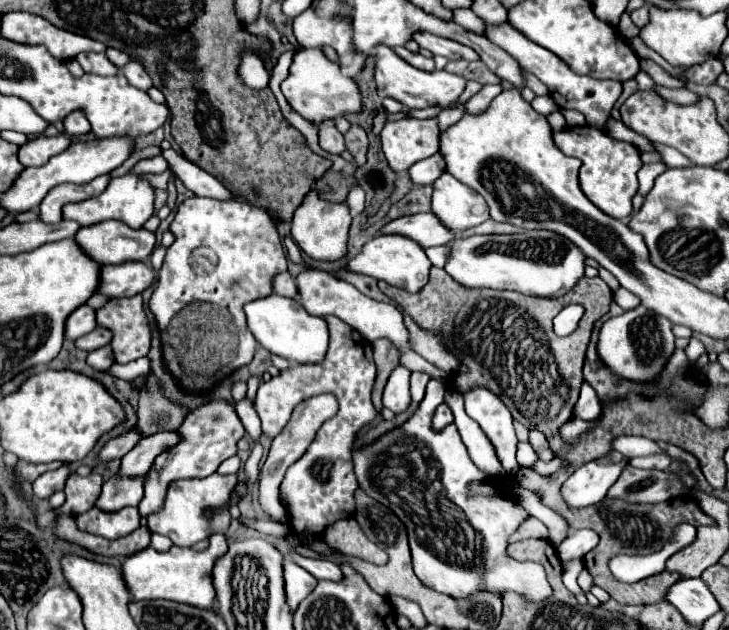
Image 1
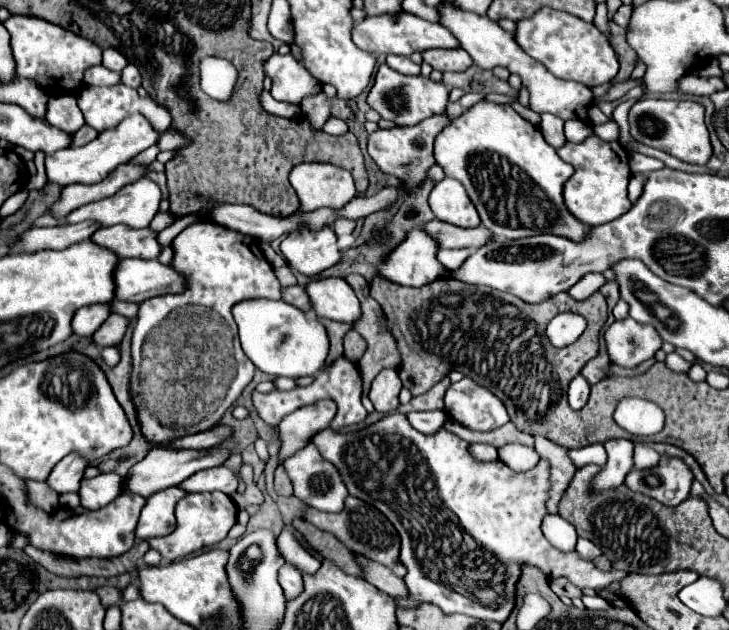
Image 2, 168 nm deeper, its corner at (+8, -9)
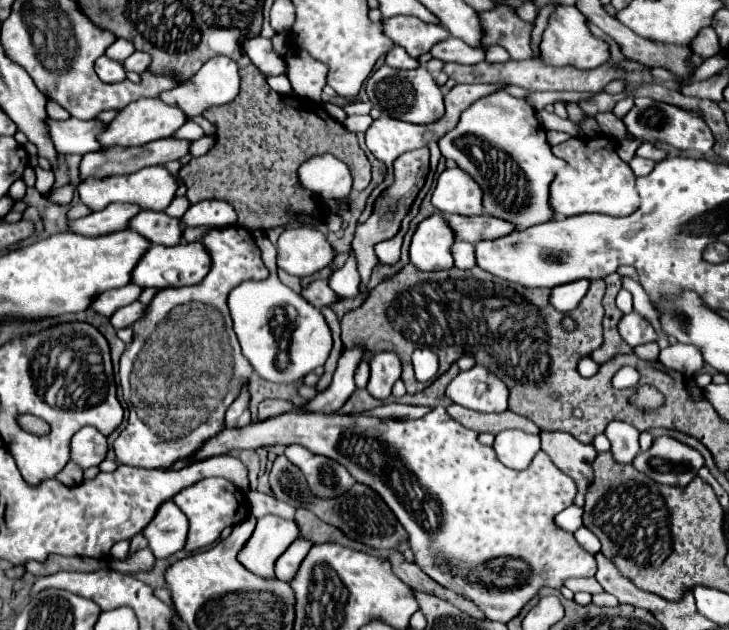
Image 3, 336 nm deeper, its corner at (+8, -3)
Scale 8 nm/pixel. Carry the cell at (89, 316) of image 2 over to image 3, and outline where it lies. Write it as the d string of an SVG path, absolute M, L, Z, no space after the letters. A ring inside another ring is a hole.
M126 284L122 288L114 288L114 290L108 290L108 292L102 292L94 302L92 302L92 308L102 314L102 316L112 316L118 308L122 306L128 306L132 304L134 300L138 300L138 296L142 294L142 286L138 284Z

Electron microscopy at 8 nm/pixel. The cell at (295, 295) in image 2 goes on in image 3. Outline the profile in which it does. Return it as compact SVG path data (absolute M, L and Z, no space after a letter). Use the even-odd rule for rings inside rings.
M314 280L308 288L302 290L302 296L316 308L324 308L340 302L340 298L334 294L334 290L330 290L326 280Z

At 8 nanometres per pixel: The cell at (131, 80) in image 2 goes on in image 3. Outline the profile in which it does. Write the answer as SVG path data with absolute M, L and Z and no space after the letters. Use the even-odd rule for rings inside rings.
M134 52L130 58L126 58L124 68L126 70L134 70L134 72L144 72L150 66L150 54L146 52Z

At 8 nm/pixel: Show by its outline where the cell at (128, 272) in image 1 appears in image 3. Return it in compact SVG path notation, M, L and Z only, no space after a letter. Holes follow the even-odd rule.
M186 242L178 246L158 246L152 244L152 248L142 256L138 262L132 282L142 288L180 288L180 286L192 286L198 284L210 270L210 254L200 242Z

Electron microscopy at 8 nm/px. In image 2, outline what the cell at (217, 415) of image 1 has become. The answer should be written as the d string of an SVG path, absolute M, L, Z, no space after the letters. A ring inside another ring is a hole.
M174 486L174 488L166 488L162 492L156 492L150 498L146 498L146 504L144 504L140 518L138 518L136 536L146 540L146 538L164 536L164 534L172 532L172 528L174 528L174 504L182 496L186 496L186 492L180 490L178 486Z

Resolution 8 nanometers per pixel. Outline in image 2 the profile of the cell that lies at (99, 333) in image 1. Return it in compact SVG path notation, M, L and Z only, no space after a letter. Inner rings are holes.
M110 314L106 318L106 322L92 334L92 342L98 348L106 348L106 346L116 346L126 332L128 326L128 318L120 316L120 314Z

